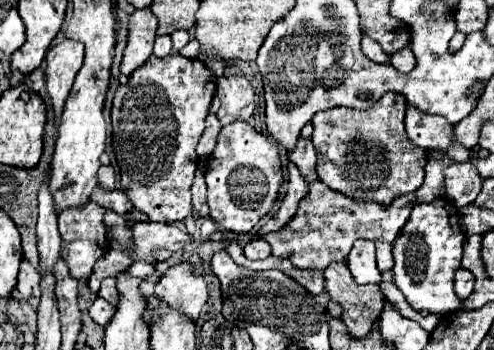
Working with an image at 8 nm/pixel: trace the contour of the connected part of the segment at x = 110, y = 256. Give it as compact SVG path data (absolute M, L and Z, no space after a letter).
M111 249L105 253L105 257L101 257L101 261L97 261L93 275L89 277L89 287L93 291L99 291L99 285L105 277L117 277L119 273L127 271L131 267L133 259L129 255L125 255L119 249Z

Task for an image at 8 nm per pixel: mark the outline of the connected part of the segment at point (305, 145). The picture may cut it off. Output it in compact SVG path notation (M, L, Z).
M297 139L297 145L291 149L289 159L299 167L301 175L309 175L315 171L315 161L317 161L317 151L311 143L311 139Z

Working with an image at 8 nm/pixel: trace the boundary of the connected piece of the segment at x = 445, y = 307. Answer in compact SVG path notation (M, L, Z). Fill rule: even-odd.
M435 199L429 205L413 207L409 221L393 245L395 267L391 273L393 283L403 291L407 303L415 307L415 311L447 315L461 307L461 301L453 291L453 275L461 267L463 241L465 235L461 233L457 209L447 199Z

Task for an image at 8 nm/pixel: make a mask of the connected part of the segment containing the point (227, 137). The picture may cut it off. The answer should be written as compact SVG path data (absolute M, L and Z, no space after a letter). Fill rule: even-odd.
M235 121L221 129L217 145L207 161L205 179L211 219L231 233L245 235L277 201L283 183L279 147L273 139L257 133L247 121Z

